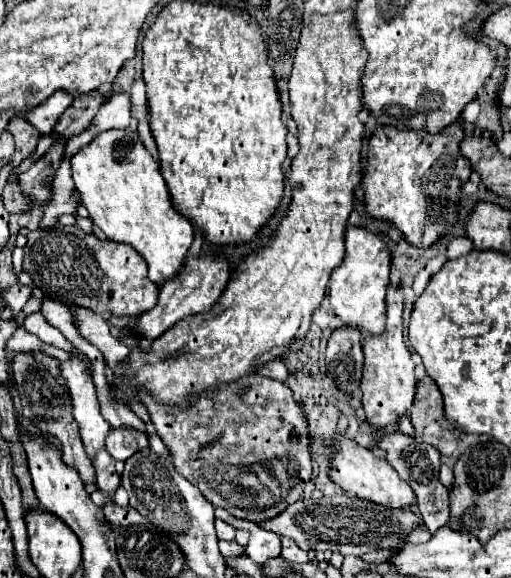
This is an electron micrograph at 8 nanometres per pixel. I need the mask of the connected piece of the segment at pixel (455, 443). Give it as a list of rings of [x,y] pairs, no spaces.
[[[425,376],[425,380],[419,382],[419,386],[417,386],[417,394],[415,394],[413,408],[409,410],[409,418],[411,418],[411,424],[413,424],[415,432],[417,432],[417,436],[419,436],[423,442],[427,442],[427,444],[431,444],[431,446],[435,446],[435,448],[439,450],[439,454],[441,454],[441,482],[443,482],[447,488],[451,488],[455,462],[459,460],[459,456],[461,456],[469,446],[479,444],[483,436],[465,434],[465,432],[453,428],[453,426],[445,420],[445,416],[443,416],[441,392],[437,390],[435,382],[433,382],[429,376]]]

